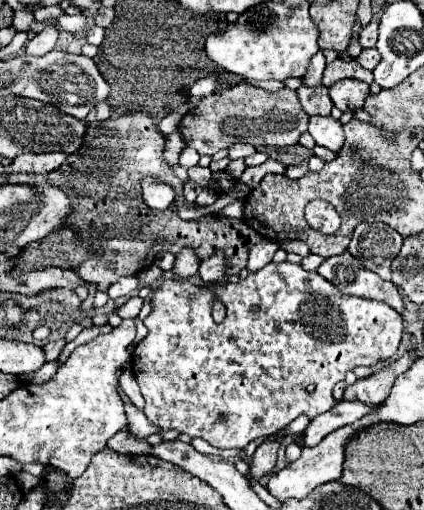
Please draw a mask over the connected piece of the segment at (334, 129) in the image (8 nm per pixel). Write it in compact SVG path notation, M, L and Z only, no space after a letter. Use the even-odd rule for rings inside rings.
M320 115L310 117L308 133L314 137L316 145L322 145L334 153L338 153L340 147L344 145L342 123L332 119L332 117L320 117Z

